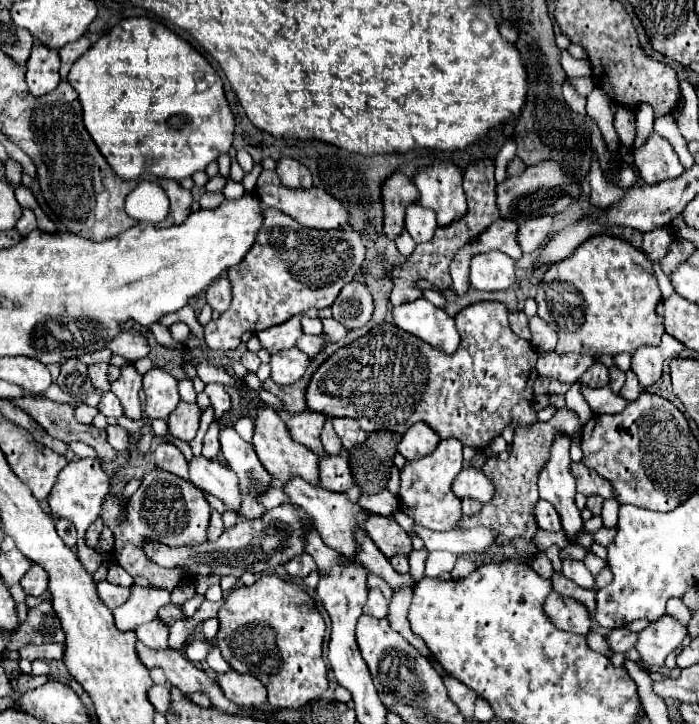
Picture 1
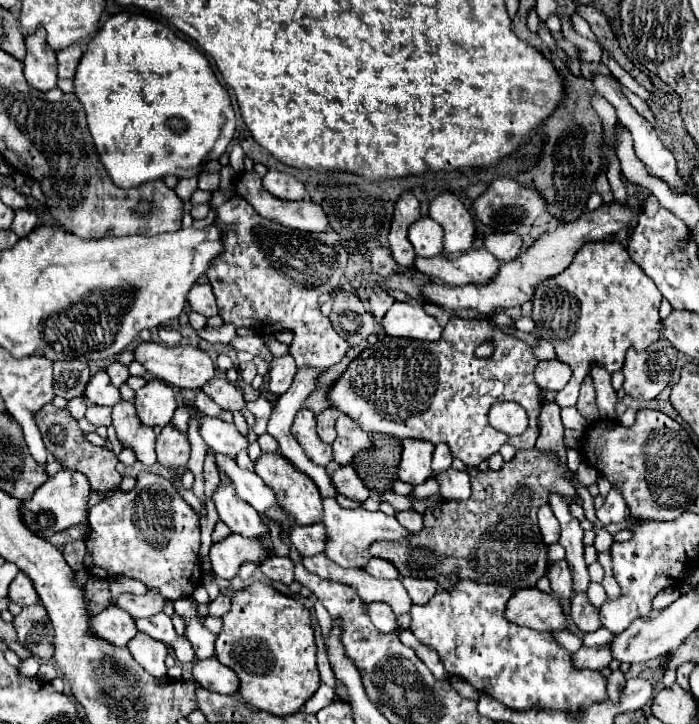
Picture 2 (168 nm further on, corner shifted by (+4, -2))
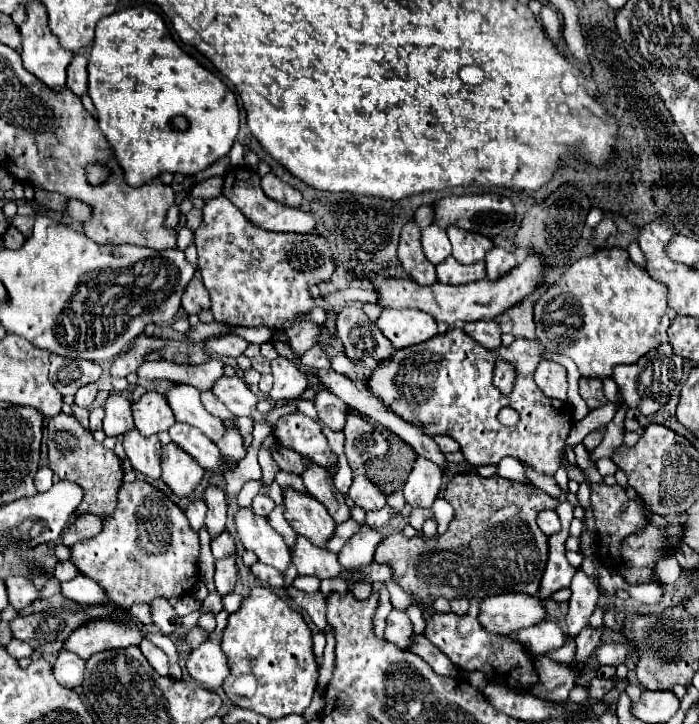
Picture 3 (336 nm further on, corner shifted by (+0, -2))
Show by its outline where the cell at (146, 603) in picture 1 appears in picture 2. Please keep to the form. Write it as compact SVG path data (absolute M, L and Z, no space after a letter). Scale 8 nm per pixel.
M109 605L105 611L95 615L91 619L91 629L95 635L111 641L117 647L125 647L127 641L137 633L135 619L115 605Z

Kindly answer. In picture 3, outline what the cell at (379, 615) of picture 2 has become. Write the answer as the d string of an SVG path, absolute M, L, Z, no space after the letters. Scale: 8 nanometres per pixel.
M397 609L391 611L391 615L387 617L385 639L393 641L393 643L403 641L403 647L399 647L399 649L411 651L411 647L413 647L413 625L411 625L405 611L397 611Z

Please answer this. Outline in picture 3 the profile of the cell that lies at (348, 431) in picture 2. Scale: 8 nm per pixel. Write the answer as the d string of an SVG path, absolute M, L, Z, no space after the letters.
M347 415L345 423L345 455L353 469L353 473L363 473L363 467L369 459L381 457L389 451L389 441L381 435L381 431L363 419L361 415Z

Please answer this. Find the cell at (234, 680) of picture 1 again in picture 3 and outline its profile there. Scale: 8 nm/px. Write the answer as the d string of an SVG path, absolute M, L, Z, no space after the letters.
M205 641L199 647L191 649L185 665L189 675L205 687L221 687L223 681L229 677L225 655L213 641Z

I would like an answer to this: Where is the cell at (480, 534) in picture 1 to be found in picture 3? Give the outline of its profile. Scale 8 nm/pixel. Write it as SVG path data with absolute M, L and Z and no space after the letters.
M361 527L345 547L339 551L339 565L345 569L357 569L373 561L373 553L381 541L381 533L371 527Z

